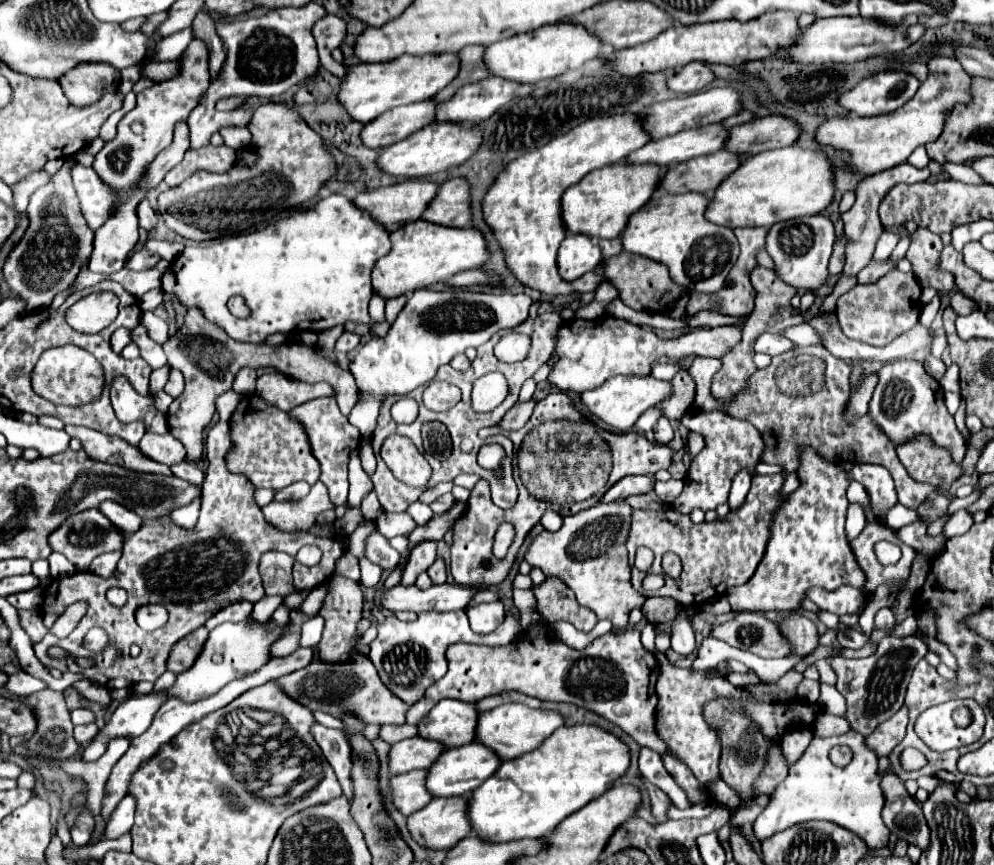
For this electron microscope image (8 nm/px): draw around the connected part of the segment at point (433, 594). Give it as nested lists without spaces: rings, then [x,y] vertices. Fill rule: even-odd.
[[[396,584],[394,588],[388,588],[382,594],[380,606],[390,612],[410,610],[410,612],[446,612],[446,610],[464,610],[470,602],[470,598],[478,592],[478,588],[464,588],[458,584],[440,584],[430,586],[428,590],[404,584]]]

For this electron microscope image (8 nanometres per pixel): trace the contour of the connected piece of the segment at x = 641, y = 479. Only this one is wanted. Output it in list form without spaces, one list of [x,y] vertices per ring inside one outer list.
[[[626,476],[624,480],[618,480],[610,490],[600,498],[602,504],[614,502],[618,498],[628,498],[632,494],[644,494],[654,488],[654,480],[650,476]]]

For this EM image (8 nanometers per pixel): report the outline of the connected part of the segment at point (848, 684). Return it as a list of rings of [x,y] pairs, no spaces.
[[[886,636],[880,640],[876,652],[868,658],[860,658],[860,660],[848,660],[842,656],[830,658],[830,666],[838,674],[836,688],[846,698],[848,704],[846,718],[852,730],[860,732],[862,736],[868,736],[870,732],[874,732],[878,724],[892,718],[902,708],[910,674],[926,652],[928,652],[926,644],[916,636],[908,636],[908,638]]]

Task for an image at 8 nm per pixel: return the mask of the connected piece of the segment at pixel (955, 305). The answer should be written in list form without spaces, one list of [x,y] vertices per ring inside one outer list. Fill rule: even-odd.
[[[955,293],[950,299],[950,305],[954,311],[961,316],[971,314],[975,310],[978,310],[978,304],[969,298],[966,298],[961,293]]]

